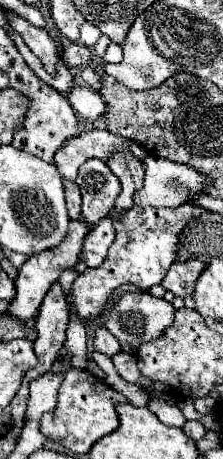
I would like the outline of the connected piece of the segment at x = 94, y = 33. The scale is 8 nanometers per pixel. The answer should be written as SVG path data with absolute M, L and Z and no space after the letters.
M84 23L84 25L82 25L82 29L80 29L80 41L82 41L84 45L92 47L92 45L98 41L98 37L100 37L100 29L98 29L98 27L94 27L94 25L90 25L90 23Z

